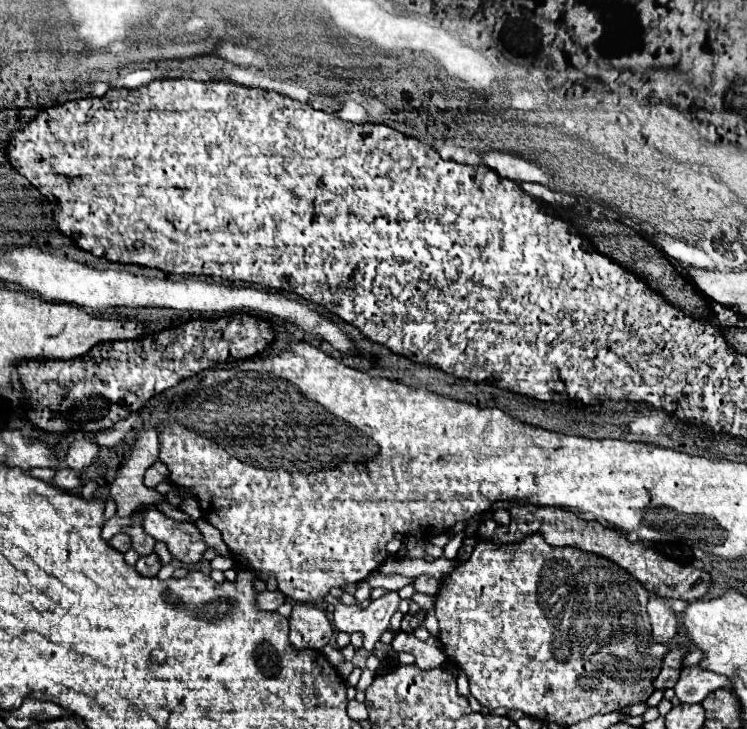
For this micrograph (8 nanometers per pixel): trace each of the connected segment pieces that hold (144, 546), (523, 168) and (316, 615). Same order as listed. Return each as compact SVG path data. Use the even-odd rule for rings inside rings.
M132 515L132 519L134 519L132 527L126 527L126 529L124 529L124 533L128 533L130 539L132 539L132 549L134 549L136 553L140 553L140 555L148 555L148 553L152 553L152 551L154 551L154 543L156 543L156 539L150 537L150 535L142 529L140 519L138 519L136 515Z
M488 151L482 155L482 163L498 171L500 177L508 177L512 181L536 181L536 183L548 185L550 189L556 189L556 185L544 175L544 171L538 165L518 155L502 153L502 151Z
M296 603L290 615L290 643L296 649L322 649L330 643L332 625L326 613L308 603Z

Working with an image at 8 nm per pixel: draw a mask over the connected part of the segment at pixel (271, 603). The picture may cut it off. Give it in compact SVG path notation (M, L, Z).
M262 591L256 597L258 609L266 609L266 611L276 611L282 603L286 603L286 595L280 591Z

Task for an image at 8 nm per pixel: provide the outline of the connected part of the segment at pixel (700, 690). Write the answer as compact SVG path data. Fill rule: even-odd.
M684 667L680 671L680 679L674 685L674 693L682 703L700 703L712 691L720 687L730 687L730 681L724 675L716 675L710 671L696 667Z

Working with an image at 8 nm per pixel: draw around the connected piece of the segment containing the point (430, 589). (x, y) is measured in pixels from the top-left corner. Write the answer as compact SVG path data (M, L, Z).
M420 575L420 577L416 577L416 579L414 579L414 587L416 587L416 591L420 591L420 593L434 595L434 593L438 591L440 583L438 583L432 575Z

